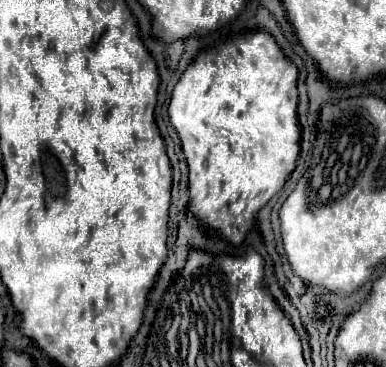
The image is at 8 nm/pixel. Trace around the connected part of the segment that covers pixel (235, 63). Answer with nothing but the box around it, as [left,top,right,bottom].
[169,29,301,245]

